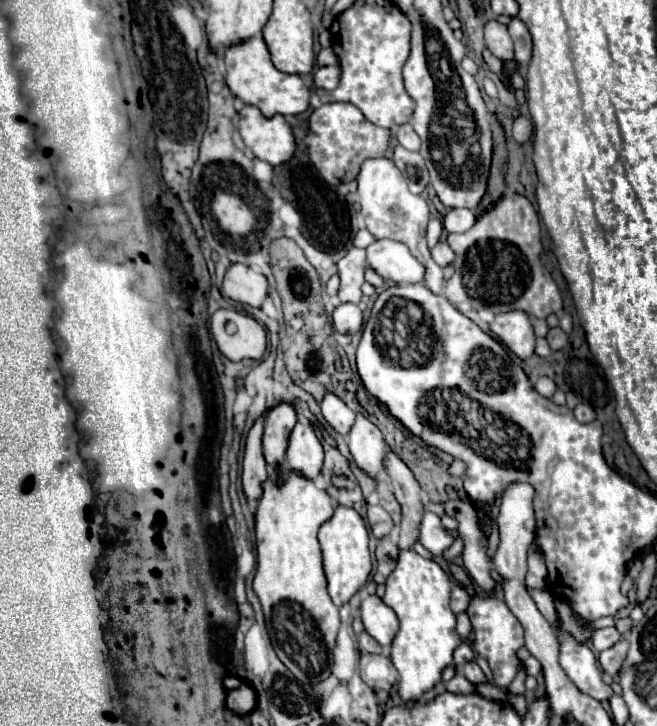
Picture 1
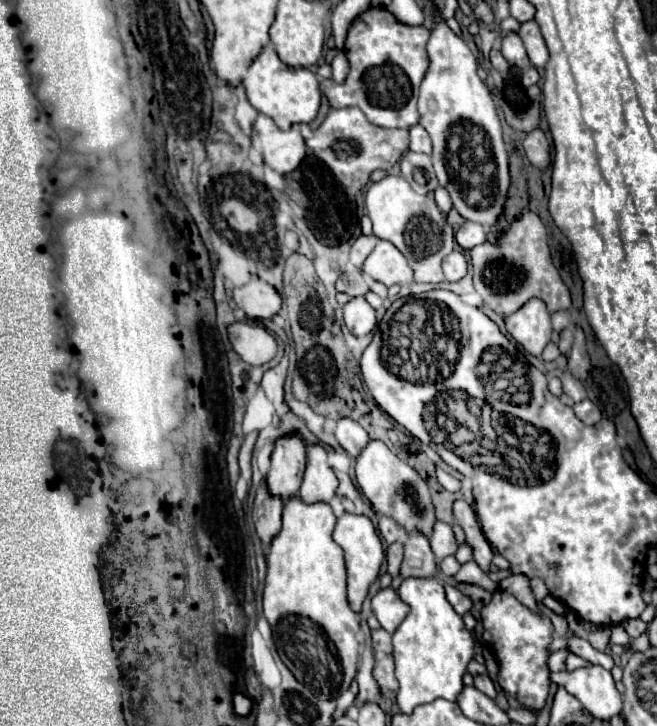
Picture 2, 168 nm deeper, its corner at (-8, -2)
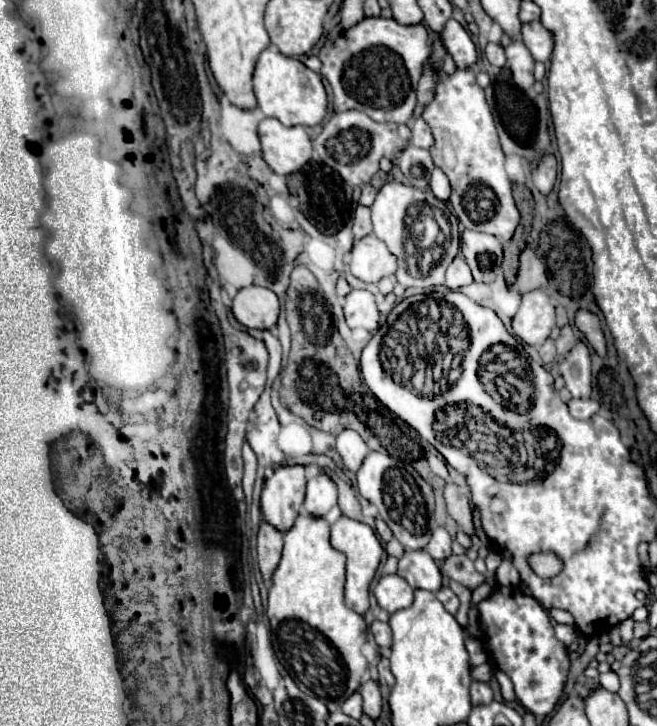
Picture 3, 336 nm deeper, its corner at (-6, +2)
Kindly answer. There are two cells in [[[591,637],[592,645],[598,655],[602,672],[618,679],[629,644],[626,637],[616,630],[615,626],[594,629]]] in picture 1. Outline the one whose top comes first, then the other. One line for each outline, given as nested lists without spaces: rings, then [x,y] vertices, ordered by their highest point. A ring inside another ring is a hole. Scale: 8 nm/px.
[[[615,626],[594,629],[592,632],[591,642],[594,645],[596,654],[616,645],[620,641],[620,638],[623,638]]]
[[[626,637],[605,651],[599,652],[598,659],[602,667],[602,672],[611,675],[615,680],[618,679],[621,668],[623,668],[624,658],[627,655],[629,644]]]

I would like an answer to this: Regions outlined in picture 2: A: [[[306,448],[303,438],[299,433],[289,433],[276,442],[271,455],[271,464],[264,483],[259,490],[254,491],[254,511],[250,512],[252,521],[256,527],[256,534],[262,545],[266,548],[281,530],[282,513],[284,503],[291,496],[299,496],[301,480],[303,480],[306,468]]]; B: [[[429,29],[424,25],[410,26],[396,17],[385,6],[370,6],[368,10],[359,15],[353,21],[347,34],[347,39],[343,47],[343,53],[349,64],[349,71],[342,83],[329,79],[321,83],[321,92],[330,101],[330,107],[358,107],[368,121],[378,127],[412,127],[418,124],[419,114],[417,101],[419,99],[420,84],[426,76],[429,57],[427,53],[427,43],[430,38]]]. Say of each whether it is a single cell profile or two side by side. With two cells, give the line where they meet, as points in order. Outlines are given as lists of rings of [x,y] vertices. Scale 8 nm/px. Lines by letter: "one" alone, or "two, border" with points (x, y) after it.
A: two, border (265, 483), (267, 490), (284, 502)
B: one

